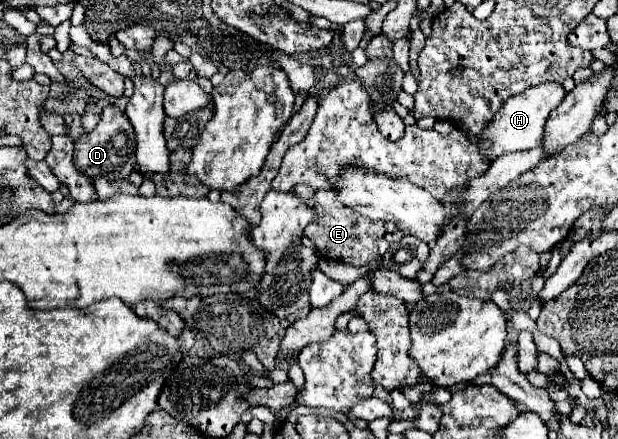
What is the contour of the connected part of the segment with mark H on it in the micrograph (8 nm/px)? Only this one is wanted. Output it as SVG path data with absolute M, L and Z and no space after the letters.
M546 82L546 84L538 84L538 86L528 88L520 96L508 98L504 102L504 106L496 112L494 120L490 120L488 126L482 130L482 134L478 136L478 150L480 150L480 154L488 162L492 162L498 156L508 154L508 152L520 152L520 150L538 148L548 116L562 102L564 96L566 96L566 90L560 84Z

